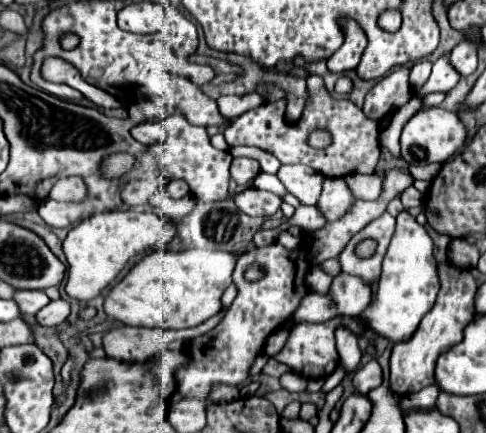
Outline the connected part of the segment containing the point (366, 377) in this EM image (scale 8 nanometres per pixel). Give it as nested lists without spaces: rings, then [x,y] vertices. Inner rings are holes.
[[[372,359],[362,369],[358,369],[352,377],[352,383],[354,383],[356,391],[362,395],[368,395],[368,391],[376,389],[382,383],[382,369],[380,369],[378,361]]]

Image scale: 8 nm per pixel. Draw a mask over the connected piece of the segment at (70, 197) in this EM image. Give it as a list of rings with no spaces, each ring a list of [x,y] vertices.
[[[64,177],[54,183],[50,197],[56,201],[82,201],[86,197],[86,185],[80,177]]]

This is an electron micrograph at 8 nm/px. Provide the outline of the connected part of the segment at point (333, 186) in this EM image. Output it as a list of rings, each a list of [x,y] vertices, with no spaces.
[[[326,177],[326,185],[318,199],[318,207],[324,211],[328,221],[336,221],[348,213],[348,209],[356,203],[352,189],[348,187],[346,179],[330,179]]]

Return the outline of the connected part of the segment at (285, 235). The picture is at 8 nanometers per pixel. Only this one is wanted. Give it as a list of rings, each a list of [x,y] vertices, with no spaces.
[[[288,229],[280,231],[280,235],[278,235],[277,240],[280,244],[285,245],[289,251],[296,249],[296,247],[302,243],[302,238],[293,236]]]

